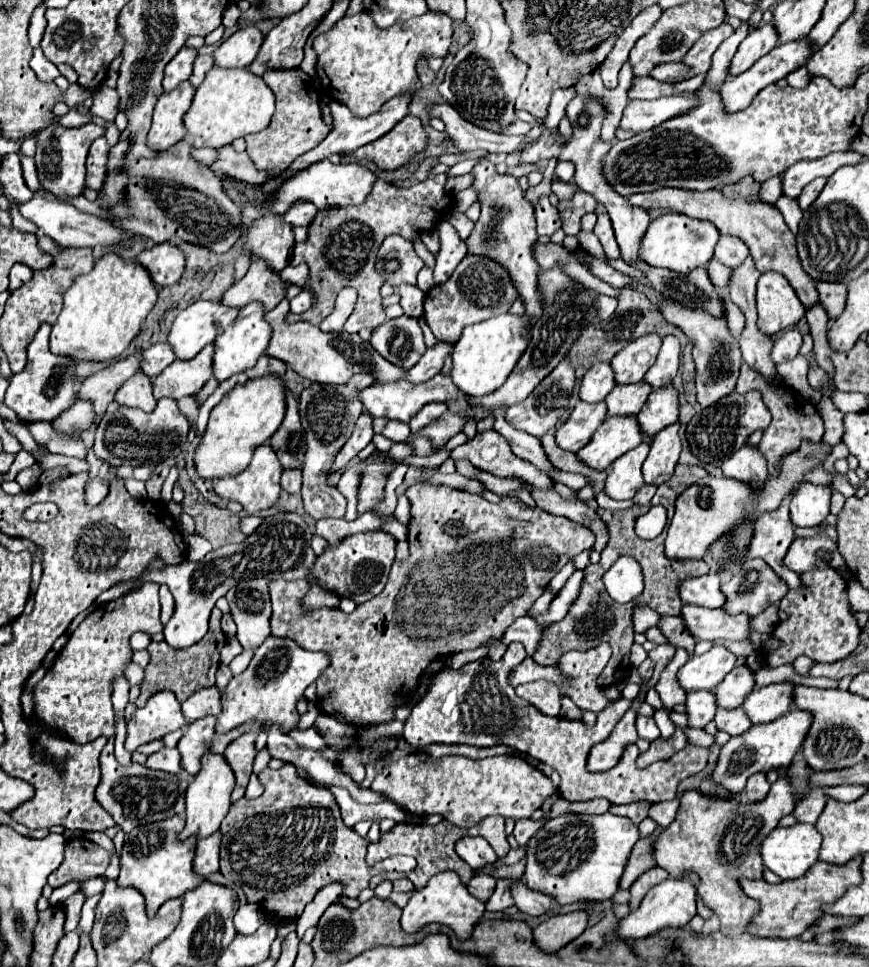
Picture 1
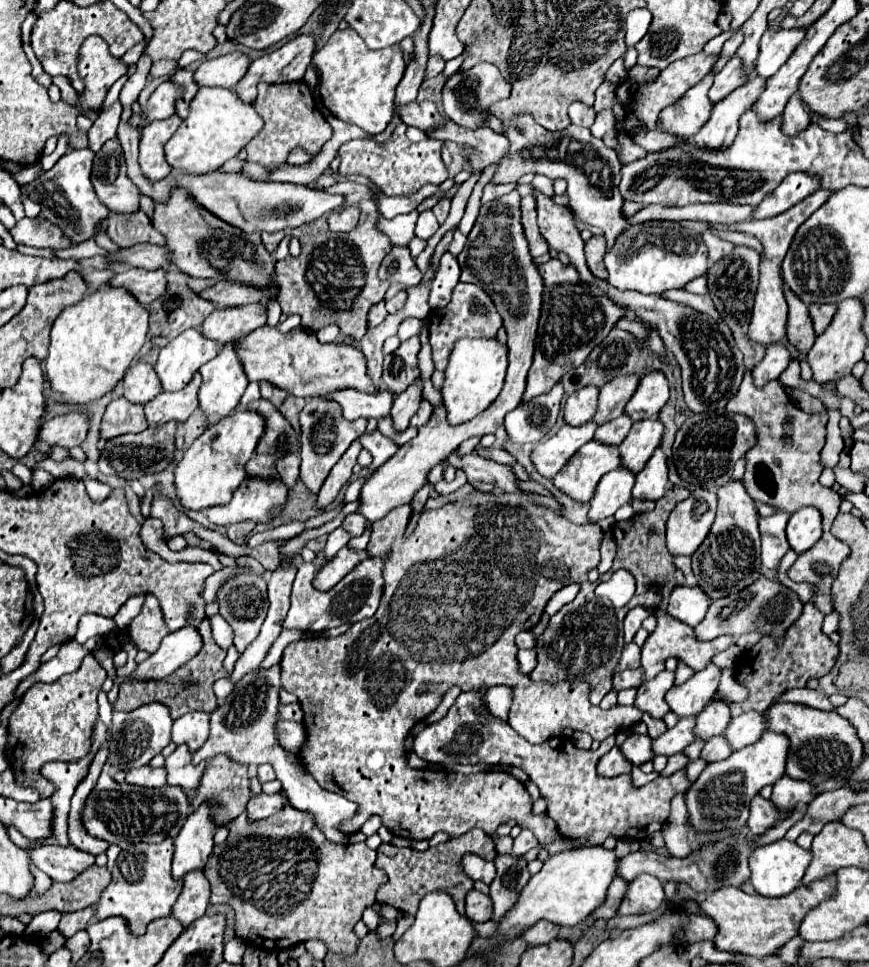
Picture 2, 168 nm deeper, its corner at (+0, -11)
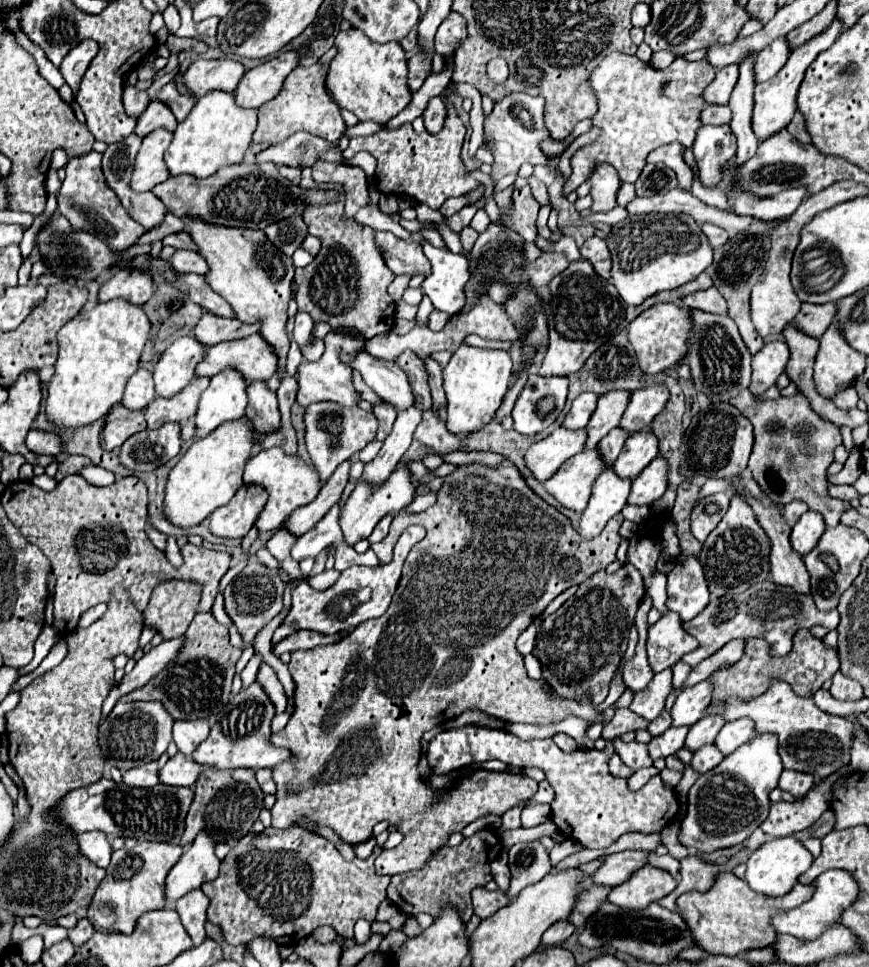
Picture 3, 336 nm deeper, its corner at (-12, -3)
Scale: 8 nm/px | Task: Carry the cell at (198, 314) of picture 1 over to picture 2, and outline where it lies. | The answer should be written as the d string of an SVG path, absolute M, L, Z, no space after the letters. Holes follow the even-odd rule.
M184 330L172 342L168 342L154 366L162 390L182 390L202 364L218 354L218 344L204 338L200 330Z

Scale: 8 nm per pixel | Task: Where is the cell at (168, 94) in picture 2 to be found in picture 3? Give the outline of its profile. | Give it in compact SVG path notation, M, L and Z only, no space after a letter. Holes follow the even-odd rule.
M150 102L146 112L138 118L136 124L136 134L138 136L146 136L150 132L154 132L156 128L168 128L174 130L178 126L172 110L168 110L168 106L164 106L164 102Z

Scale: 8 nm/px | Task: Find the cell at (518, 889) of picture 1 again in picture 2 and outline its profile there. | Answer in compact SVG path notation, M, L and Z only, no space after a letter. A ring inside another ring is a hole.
M538 922L536 926L532 926L532 930L524 932L524 940L528 942L528 946L540 946L540 944L548 944L558 936L560 926L552 924L552 922Z

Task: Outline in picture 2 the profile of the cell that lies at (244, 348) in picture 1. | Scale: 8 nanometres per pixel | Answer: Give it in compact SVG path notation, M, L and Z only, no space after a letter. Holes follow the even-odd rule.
M236 342L224 346L216 358L200 368L202 386L198 392L198 408L206 420L216 422L234 412L248 386L240 362L236 362Z

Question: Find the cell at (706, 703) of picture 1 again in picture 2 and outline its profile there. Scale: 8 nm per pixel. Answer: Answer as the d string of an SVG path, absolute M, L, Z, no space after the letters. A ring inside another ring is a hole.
M680 718L678 724L670 730L666 730L662 736L652 740L652 752L654 756L672 756L682 752L688 744L692 744L696 738L692 738L692 722L694 718Z

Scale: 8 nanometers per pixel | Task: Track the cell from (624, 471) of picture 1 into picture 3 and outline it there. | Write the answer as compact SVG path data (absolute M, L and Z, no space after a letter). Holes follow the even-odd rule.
M612 468L602 472L600 478L594 482L592 498L586 510L582 512L582 520L578 526L580 534L584 538L598 536L606 522L626 506L630 488L632 480L616 478L616 472Z

